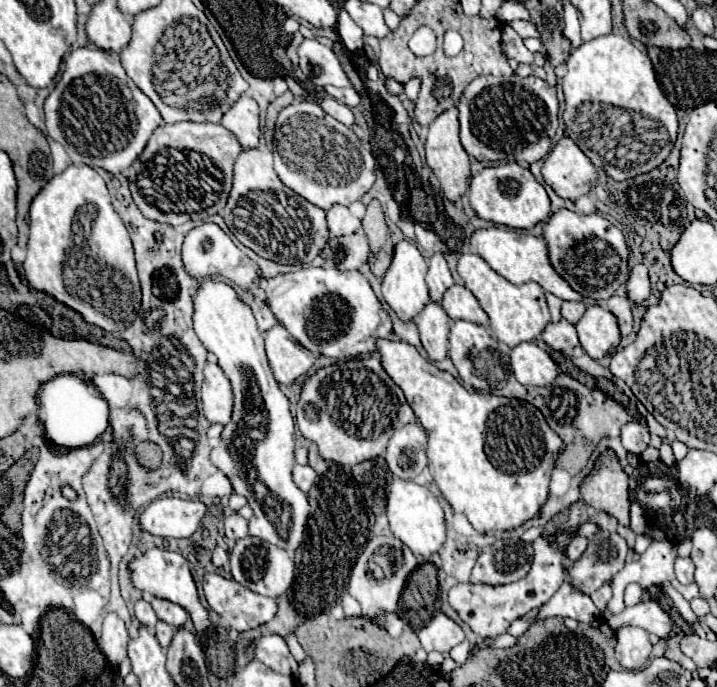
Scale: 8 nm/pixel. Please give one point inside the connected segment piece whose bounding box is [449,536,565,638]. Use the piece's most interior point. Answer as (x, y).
(488, 610)

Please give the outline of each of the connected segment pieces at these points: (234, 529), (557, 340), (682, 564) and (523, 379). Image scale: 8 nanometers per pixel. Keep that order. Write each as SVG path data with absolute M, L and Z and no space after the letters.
M231 514L229 518L225 518L225 536L239 540L247 536L247 520L241 518L239 514Z
M559 320L557 324L549 324L541 336L541 340L551 346L553 350L559 350L559 352L569 352L573 350L579 340L577 340L577 332L575 332L575 326L567 320Z
M677 558L675 560L675 574L677 574L677 580L681 584L691 584L693 582L693 572L695 572L695 566L689 558Z
M523 342L513 348L511 368L523 386L549 386L559 376L553 358L535 342Z

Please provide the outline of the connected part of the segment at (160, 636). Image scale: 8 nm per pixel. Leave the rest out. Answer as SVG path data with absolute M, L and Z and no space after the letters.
M157 622L155 634L157 634L157 640L159 640L159 644L163 646L163 650L167 650L169 644L171 644L171 638L173 638L173 634L175 634L175 628L169 626L169 624L165 624L165 622Z

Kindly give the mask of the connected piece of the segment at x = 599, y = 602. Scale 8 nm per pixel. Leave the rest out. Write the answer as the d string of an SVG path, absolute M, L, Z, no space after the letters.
M601 586L597 592L593 592L591 594L591 600L595 602L595 606L601 610L601 614L605 612L605 608L607 608L607 604L609 604L609 600L611 600L611 586Z

